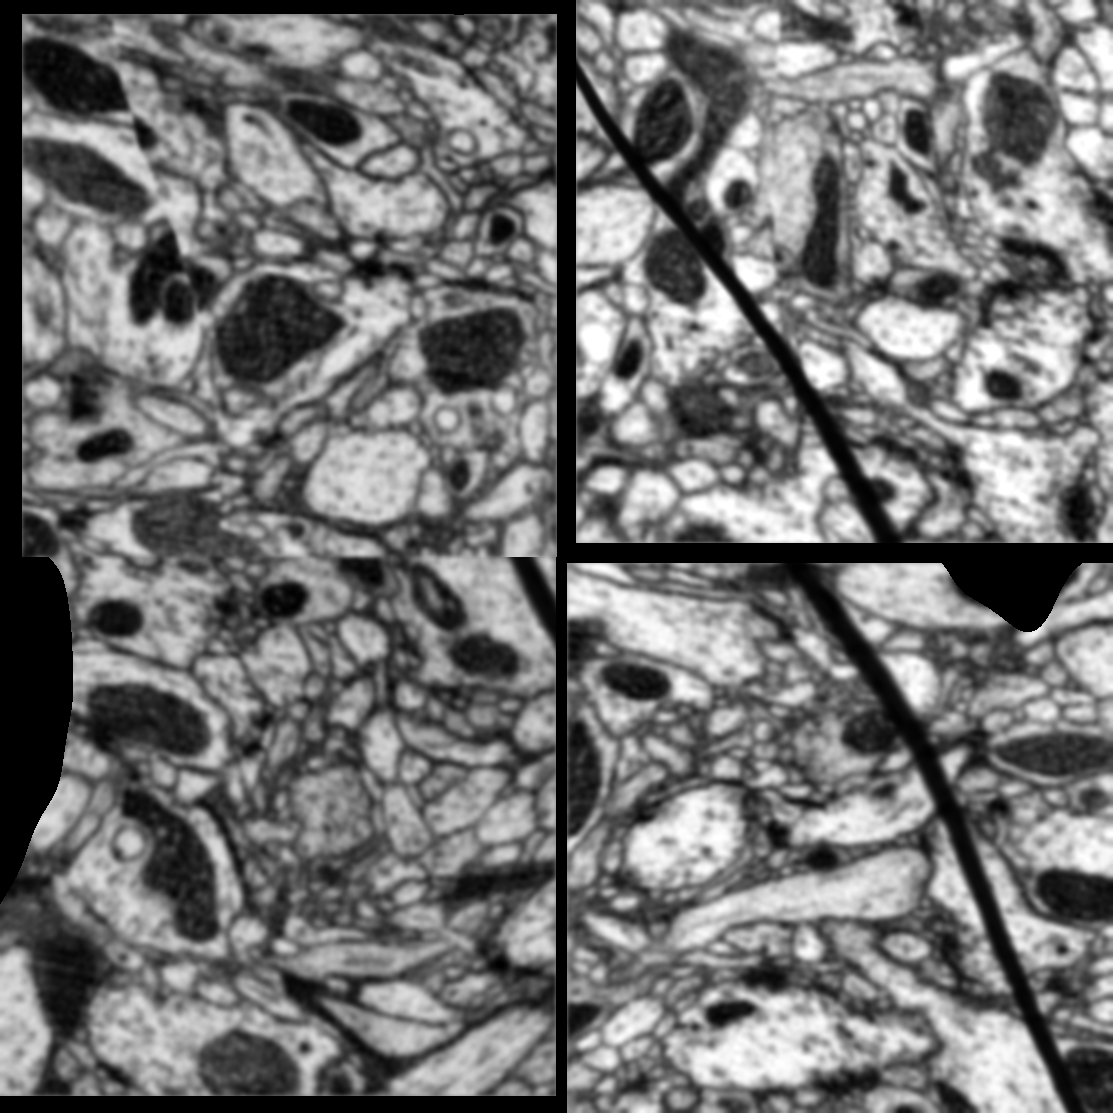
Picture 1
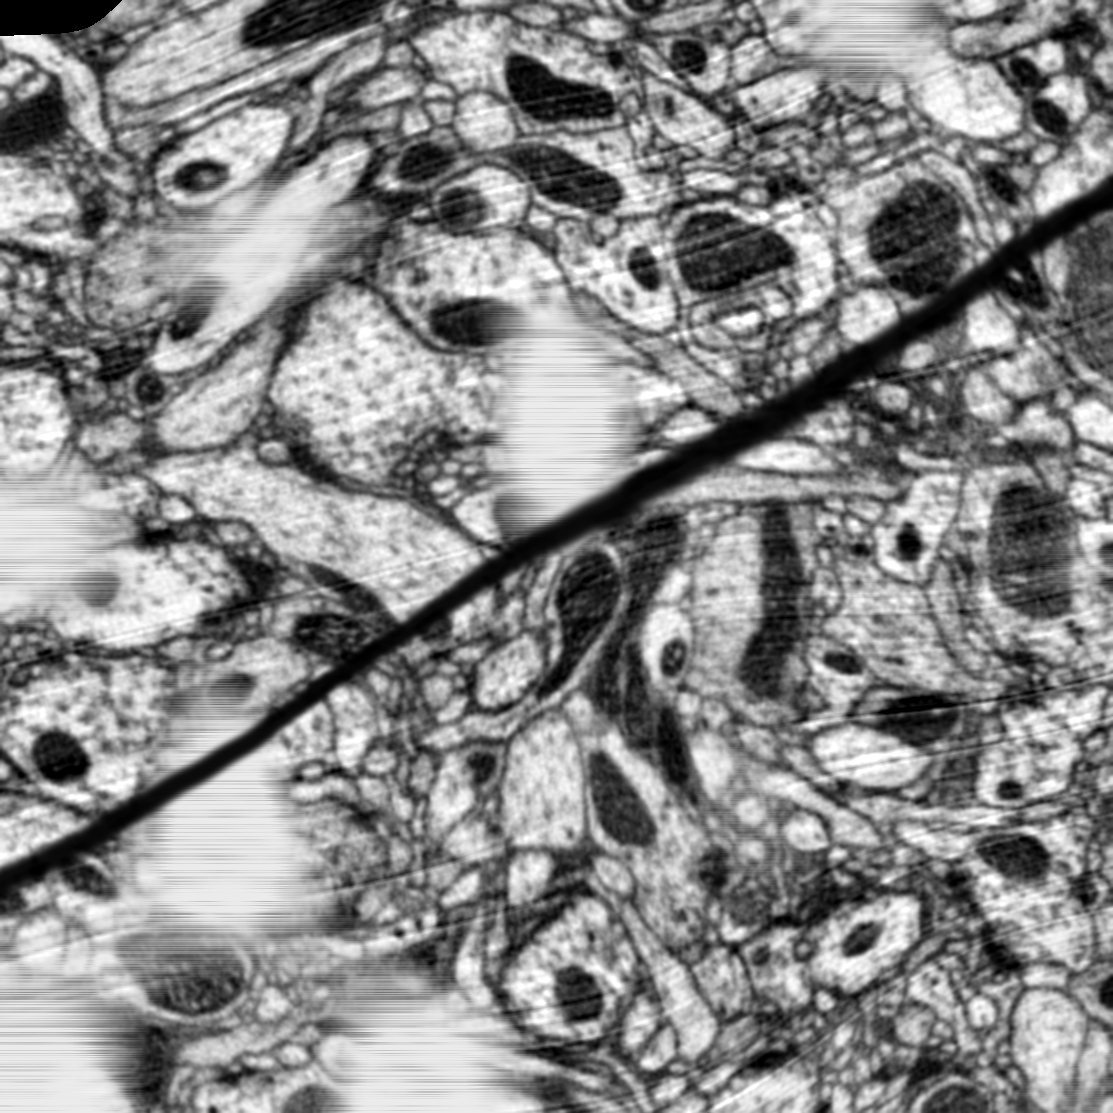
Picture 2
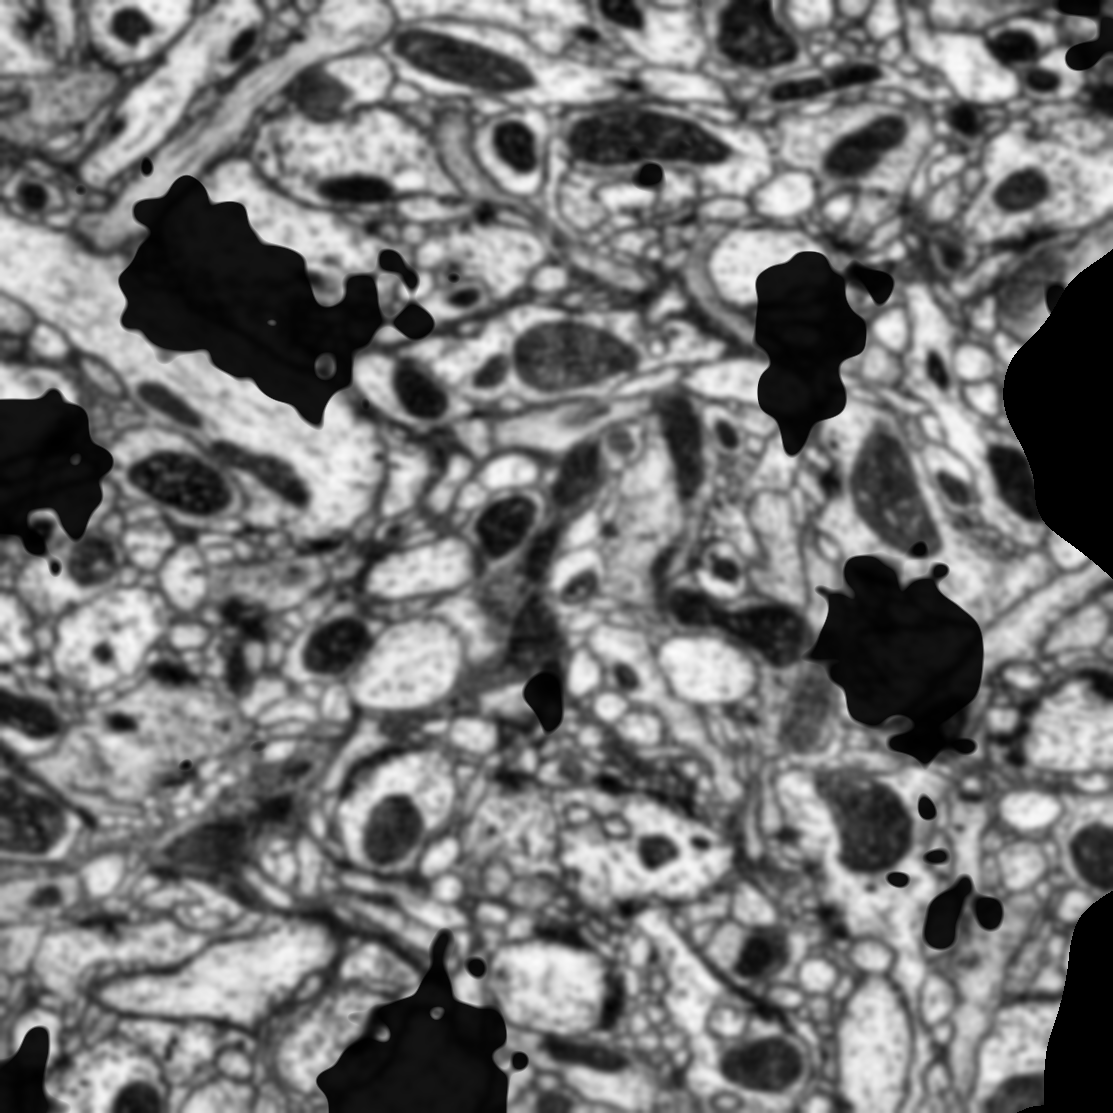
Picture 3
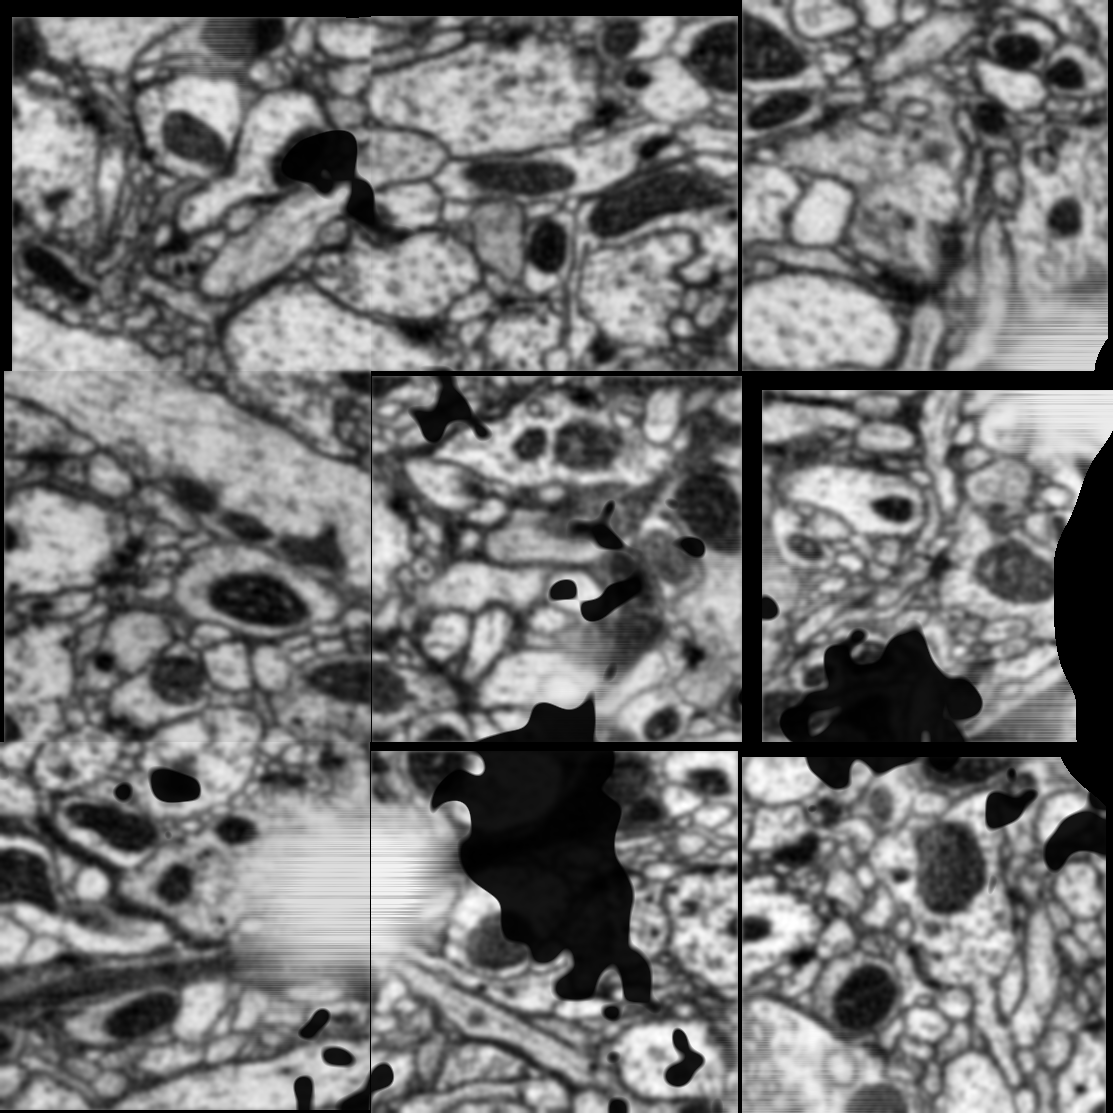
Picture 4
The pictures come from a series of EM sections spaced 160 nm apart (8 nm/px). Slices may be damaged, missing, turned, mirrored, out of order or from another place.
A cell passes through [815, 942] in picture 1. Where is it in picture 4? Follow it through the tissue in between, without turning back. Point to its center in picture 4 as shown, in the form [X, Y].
[105, 477]

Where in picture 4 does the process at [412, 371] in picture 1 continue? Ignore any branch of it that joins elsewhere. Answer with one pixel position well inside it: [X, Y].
[904, 185]

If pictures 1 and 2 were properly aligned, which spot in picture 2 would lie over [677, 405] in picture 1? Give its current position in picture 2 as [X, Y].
[708, 994]

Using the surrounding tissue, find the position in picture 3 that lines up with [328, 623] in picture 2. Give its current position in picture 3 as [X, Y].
[170, 460]

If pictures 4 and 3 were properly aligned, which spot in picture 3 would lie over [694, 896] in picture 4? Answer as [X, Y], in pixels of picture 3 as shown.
[577, 806]

